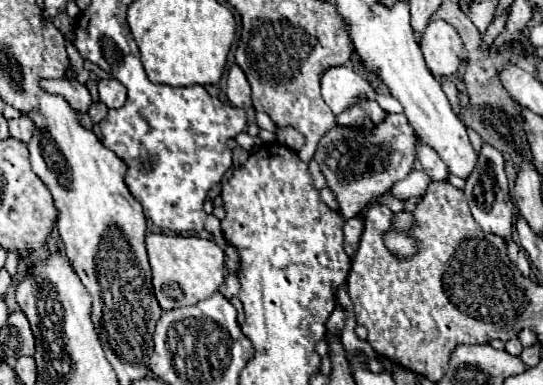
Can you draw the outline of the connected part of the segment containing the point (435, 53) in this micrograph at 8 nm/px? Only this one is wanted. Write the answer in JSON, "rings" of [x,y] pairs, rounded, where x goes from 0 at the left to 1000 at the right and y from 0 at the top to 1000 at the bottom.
{"rings":[[[801,55],[790,60],[775,106],[775,132],[786,164],[786,179],[808,205],[808,200],[827,200],[845,179],[845,143],[853,132],[853,112],[842,91],[842,81],[820,60],[820,55]]]}

